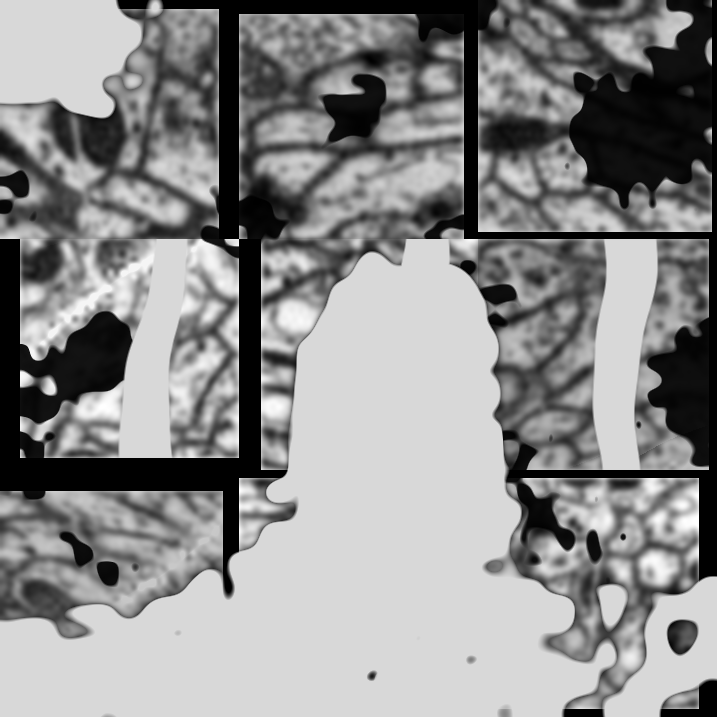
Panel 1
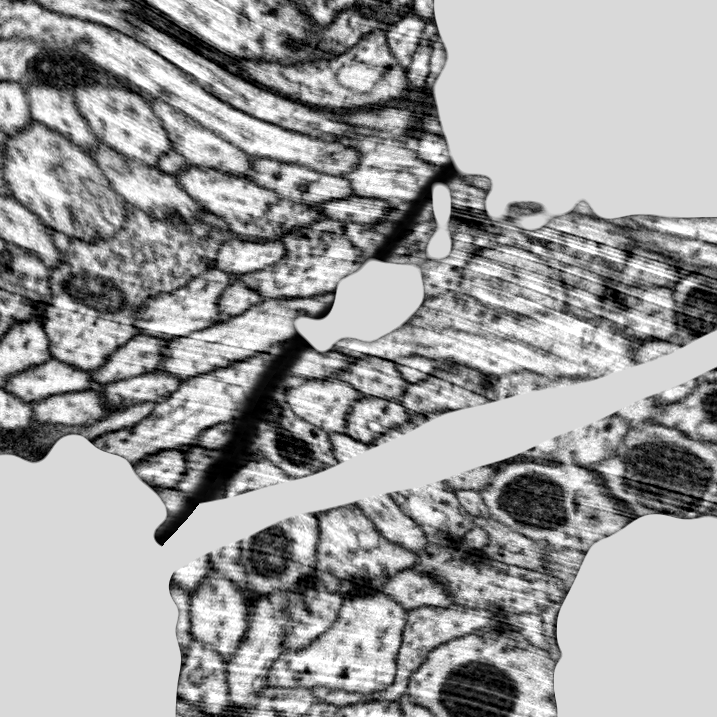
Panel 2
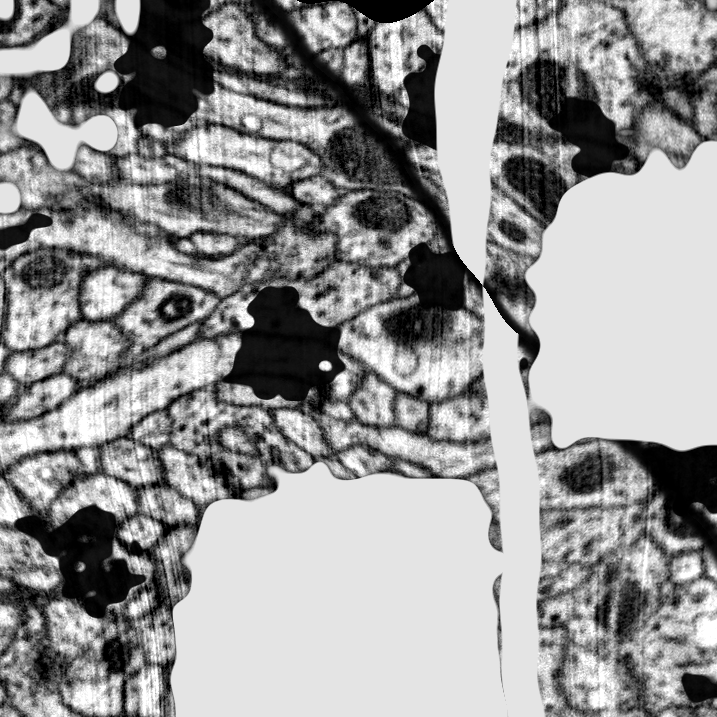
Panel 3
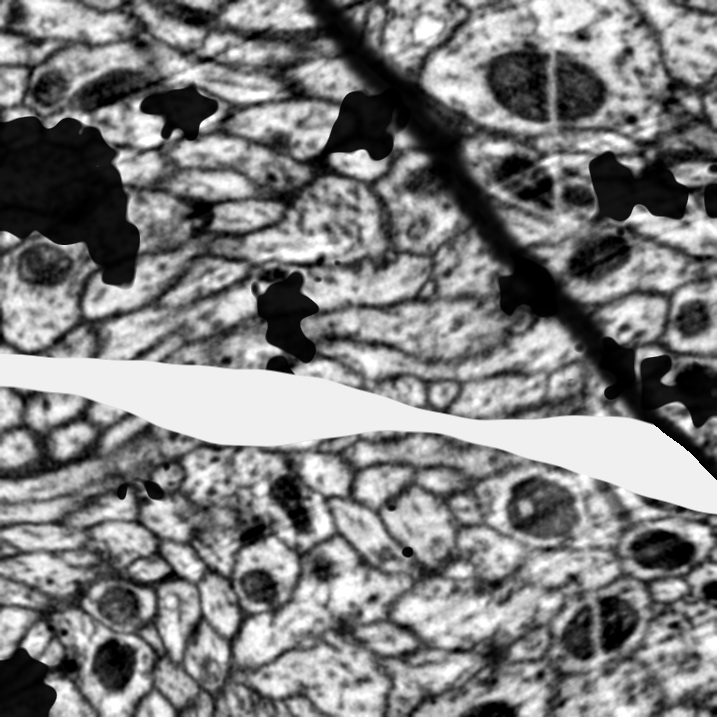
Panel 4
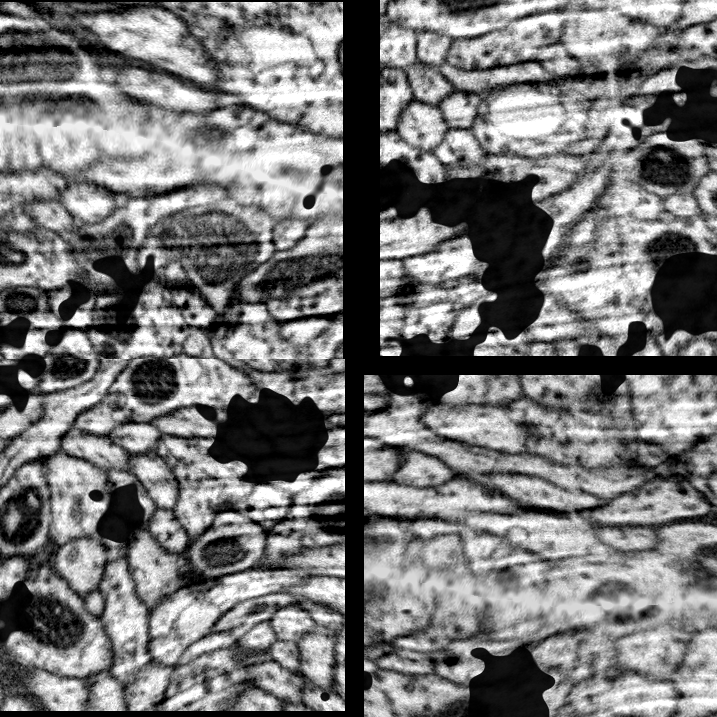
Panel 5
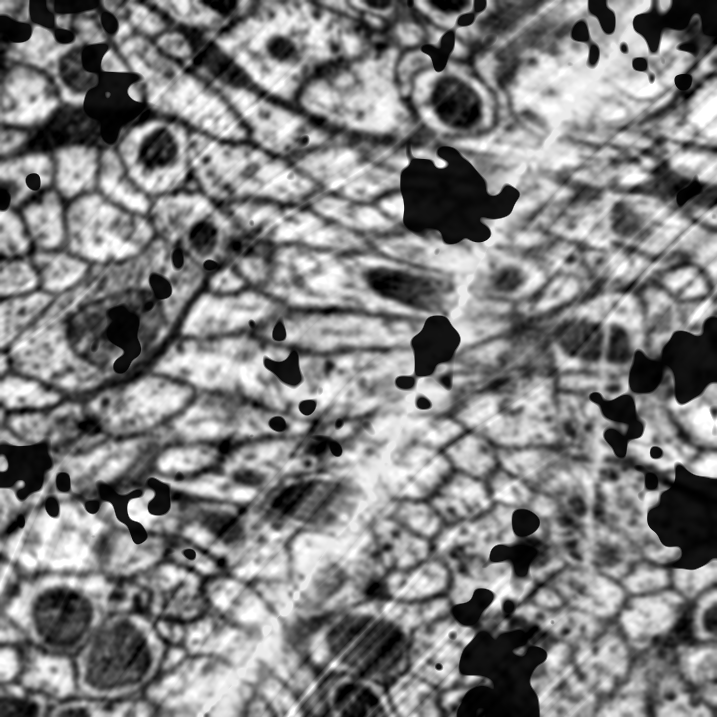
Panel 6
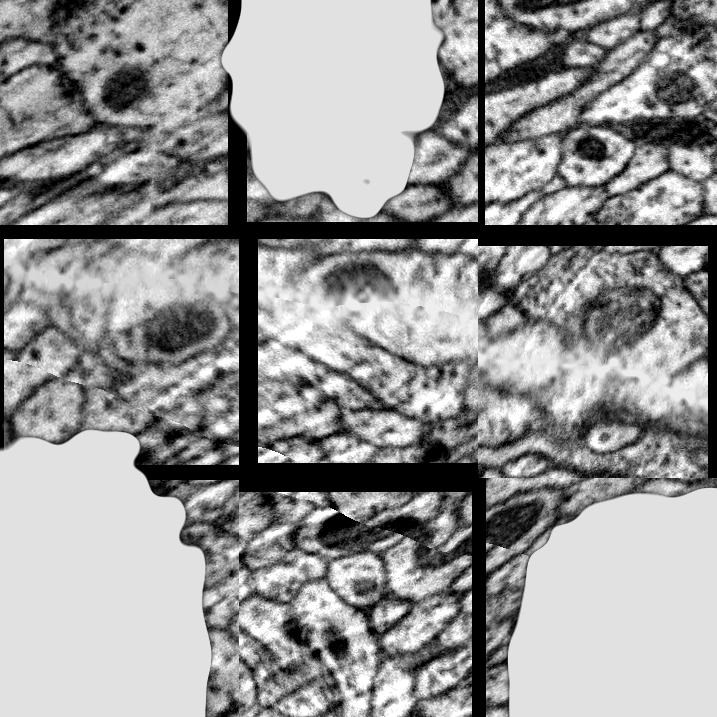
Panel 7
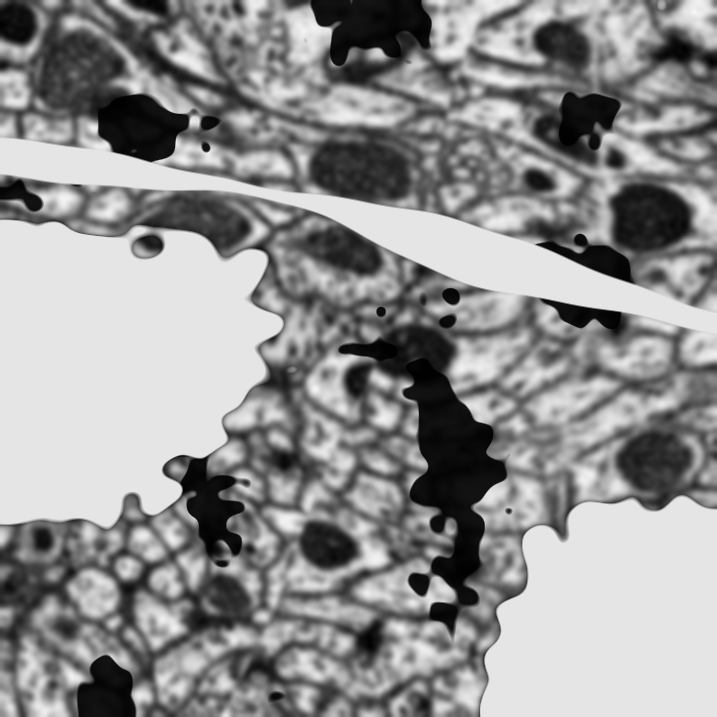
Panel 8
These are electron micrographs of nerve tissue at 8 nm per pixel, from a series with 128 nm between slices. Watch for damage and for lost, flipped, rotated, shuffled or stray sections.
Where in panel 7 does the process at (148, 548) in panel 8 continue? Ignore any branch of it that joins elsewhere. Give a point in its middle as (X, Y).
(424, 621)

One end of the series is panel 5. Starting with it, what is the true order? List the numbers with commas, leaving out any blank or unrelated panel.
5, 8, 3, 4, 2, 1, 7, 6

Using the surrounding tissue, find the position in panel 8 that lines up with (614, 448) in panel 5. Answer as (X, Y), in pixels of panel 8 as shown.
(635, 44)

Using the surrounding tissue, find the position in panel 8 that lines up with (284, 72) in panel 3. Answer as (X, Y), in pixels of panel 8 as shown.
(251, 91)

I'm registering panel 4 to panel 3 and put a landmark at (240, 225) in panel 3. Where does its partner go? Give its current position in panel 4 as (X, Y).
(262, 195)

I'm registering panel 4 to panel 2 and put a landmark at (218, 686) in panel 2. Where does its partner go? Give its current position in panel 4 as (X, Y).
(220, 680)

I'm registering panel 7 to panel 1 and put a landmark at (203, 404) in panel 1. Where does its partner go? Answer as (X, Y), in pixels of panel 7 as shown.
(257, 666)

